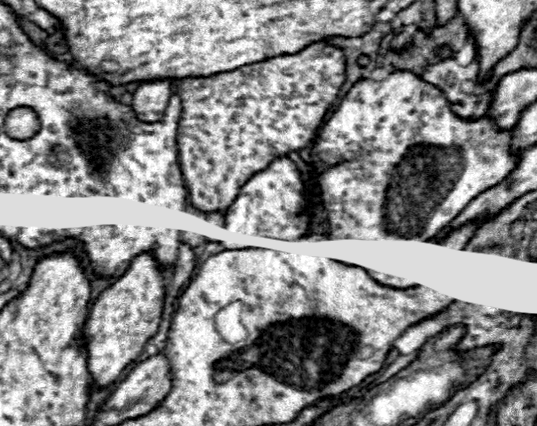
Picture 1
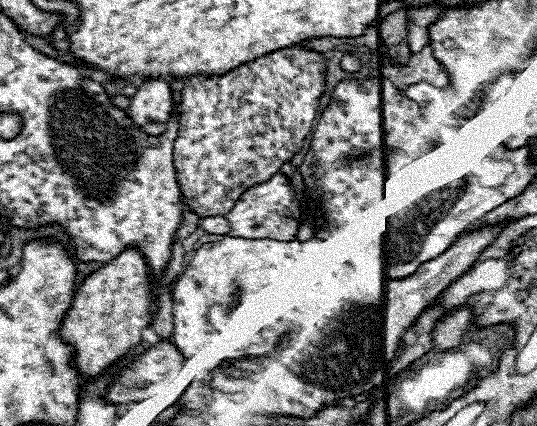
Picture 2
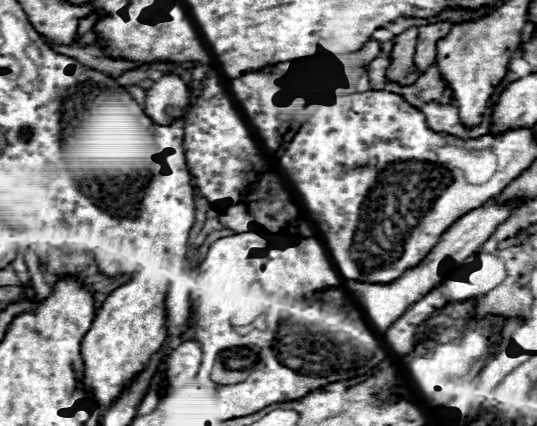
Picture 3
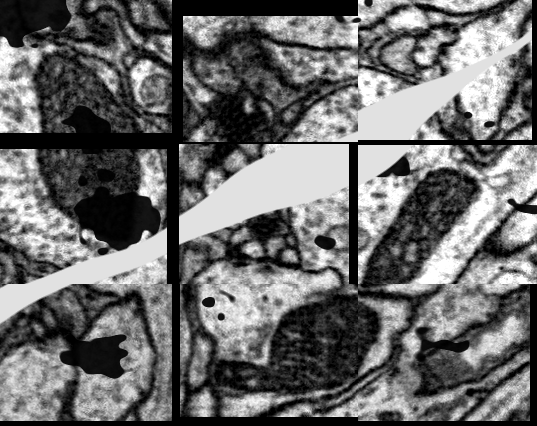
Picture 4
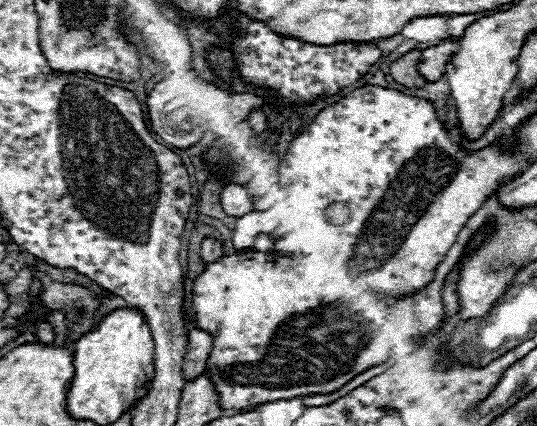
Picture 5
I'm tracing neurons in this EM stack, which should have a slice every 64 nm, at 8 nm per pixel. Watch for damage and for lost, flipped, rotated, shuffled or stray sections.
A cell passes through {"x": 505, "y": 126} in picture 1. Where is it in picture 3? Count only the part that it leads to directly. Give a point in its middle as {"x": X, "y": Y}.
{"x": 525, "y": 102}

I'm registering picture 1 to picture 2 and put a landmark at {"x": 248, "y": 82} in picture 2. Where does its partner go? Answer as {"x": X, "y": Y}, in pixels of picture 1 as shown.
{"x": 252, "y": 77}

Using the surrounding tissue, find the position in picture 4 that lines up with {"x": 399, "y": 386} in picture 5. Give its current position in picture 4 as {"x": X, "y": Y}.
{"x": 393, "y": 389}

